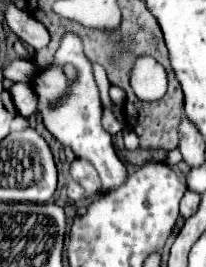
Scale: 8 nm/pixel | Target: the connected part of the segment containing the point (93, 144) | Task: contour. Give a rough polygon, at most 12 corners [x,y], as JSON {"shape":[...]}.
{"shape":[[72,60],[70,84],[56,66],[32,80],[46,130],[92,162],[102,192],[128,180],[92,64]]}

